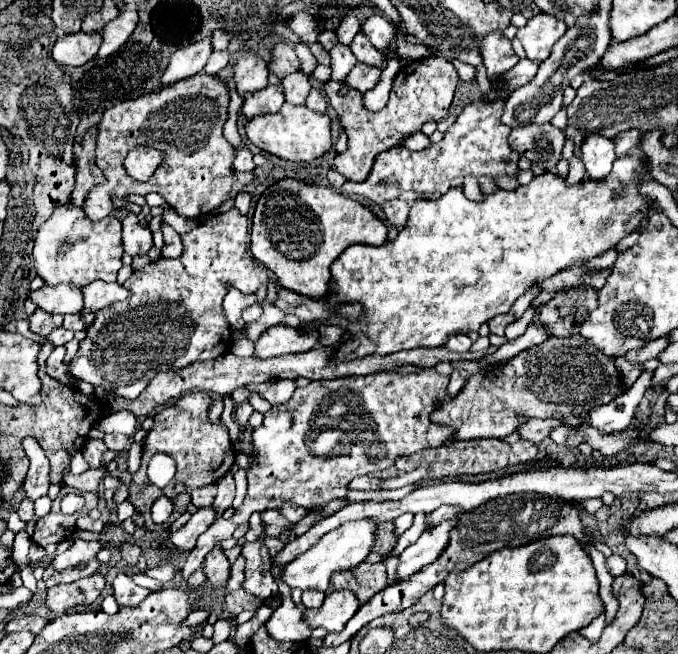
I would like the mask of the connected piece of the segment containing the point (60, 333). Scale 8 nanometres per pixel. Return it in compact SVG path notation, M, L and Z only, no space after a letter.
M64 326L60 328L54 328L50 334L48 334L48 340L54 344L54 346L60 346L60 344L66 344L74 338L74 332L72 330L66 330Z

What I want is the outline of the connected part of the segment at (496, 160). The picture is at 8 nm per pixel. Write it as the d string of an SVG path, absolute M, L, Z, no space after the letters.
M482 100L470 102L464 108L464 112L456 118L456 122L450 126L450 130L444 134L442 142L432 144L424 152L412 152L404 146L386 150L376 158L368 180L346 182L340 190L344 194L366 196L374 202L386 202L386 200L392 200L392 198L400 196L406 190L428 192L428 194L448 192L450 180L456 178L456 176L466 176L466 174L472 174L476 178L490 176L494 180L498 176L516 178L518 152L514 152L508 146L510 128L500 122L502 108L504 108L502 100L492 102L492 104L486 104Z

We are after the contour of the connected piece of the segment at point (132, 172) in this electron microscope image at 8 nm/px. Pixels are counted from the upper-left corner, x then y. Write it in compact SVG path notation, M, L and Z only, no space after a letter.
M136 146L128 152L124 168L134 180L150 180L154 170L164 162L164 154L150 146Z

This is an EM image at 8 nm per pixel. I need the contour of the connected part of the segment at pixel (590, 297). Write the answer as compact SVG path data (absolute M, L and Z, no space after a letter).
M576 288L560 292L548 304L542 306L538 320L552 336L570 336L578 332L582 320L598 304L598 292L592 288Z

